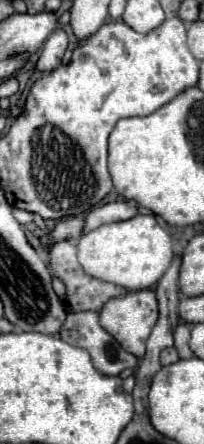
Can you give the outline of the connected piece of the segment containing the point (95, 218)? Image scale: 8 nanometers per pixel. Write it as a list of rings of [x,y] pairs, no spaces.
[[[114,201],[114,203],[106,203],[106,205],[100,205],[96,209],[92,209],[86,219],[84,219],[84,231],[82,233],[88,233],[100,225],[106,225],[106,223],[112,223],[112,221],[126,221],[130,217],[136,215],[136,209],[132,205],[128,205],[126,201]]]

